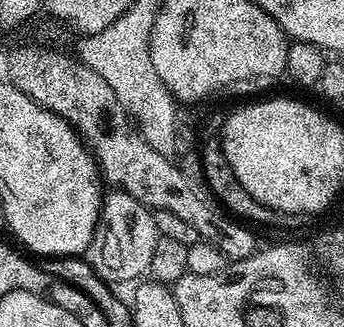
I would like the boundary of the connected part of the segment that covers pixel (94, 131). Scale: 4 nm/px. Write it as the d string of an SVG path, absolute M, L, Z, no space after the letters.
M110 84L104 86L104 98L80 102L80 106L84 106L84 114L68 114L66 120L76 127L77 134L83 138L88 153L95 158L99 173L107 185L109 182L109 187L128 193L151 211L165 210L174 213L181 220L186 220L198 232L201 240L227 260L241 262L256 253L258 243L255 236L247 230L249 227L243 221L229 216L223 209L217 208L207 197L204 199L188 183L187 176L175 166L173 159L159 155L150 148L130 121L125 103L115 95Z

